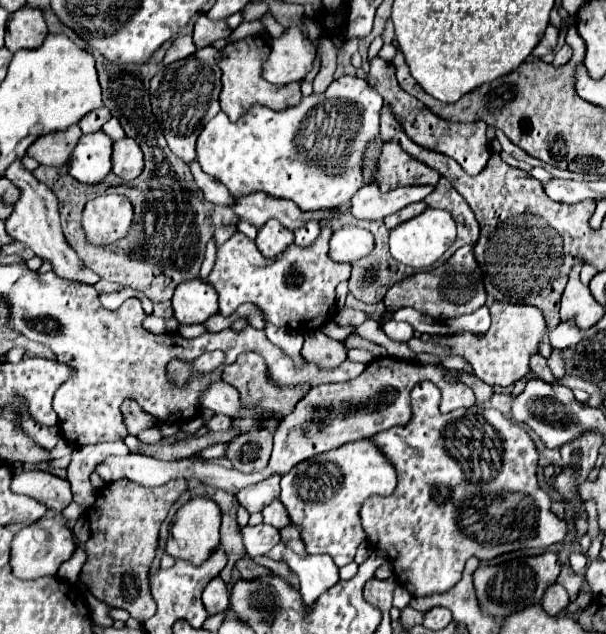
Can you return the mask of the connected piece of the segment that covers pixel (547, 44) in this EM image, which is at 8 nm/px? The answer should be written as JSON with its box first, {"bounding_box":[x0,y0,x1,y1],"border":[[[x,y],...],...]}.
{"bounding_box":[532,25,558,57],"border":[[[548,25],[546,33],[544,33],[544,37],[542,37],[542,41],[536,45],[536,49],[532,51],[532,55],[544,57],[546,53],[550,53],[550,51],[556,47],[556,43],[558,43],[558,29],[556,29],[554,25]]]}

